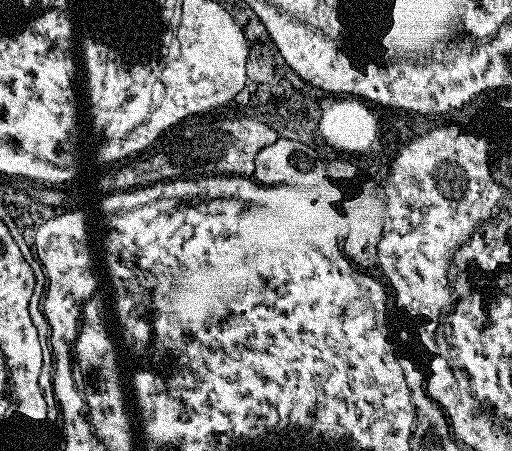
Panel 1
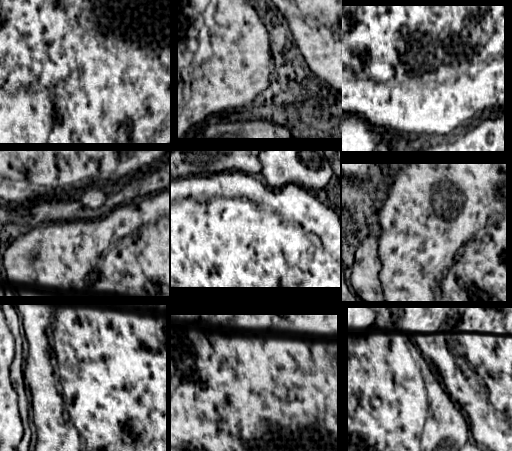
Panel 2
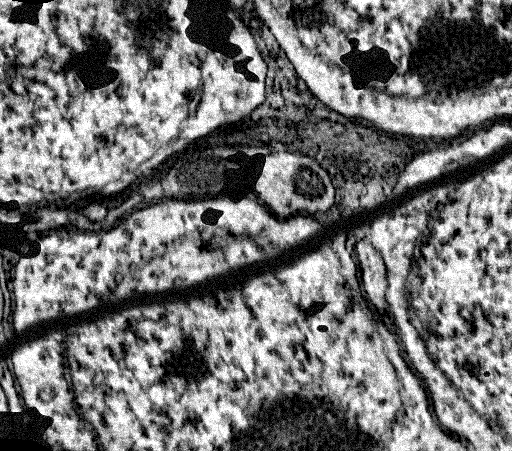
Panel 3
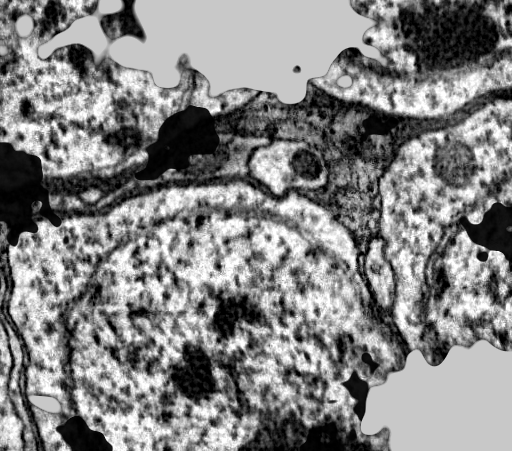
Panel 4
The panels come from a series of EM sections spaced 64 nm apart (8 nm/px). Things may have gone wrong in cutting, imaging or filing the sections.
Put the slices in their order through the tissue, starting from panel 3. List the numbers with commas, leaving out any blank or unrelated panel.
3, 4, 2, 1

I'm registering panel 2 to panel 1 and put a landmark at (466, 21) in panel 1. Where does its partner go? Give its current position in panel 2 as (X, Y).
(470, 35)

